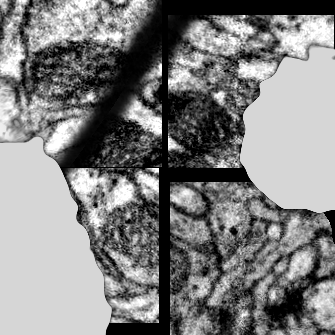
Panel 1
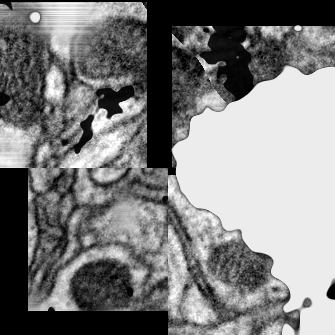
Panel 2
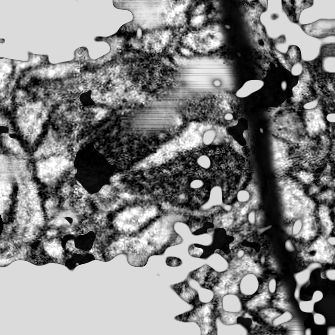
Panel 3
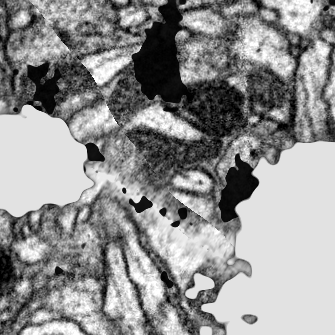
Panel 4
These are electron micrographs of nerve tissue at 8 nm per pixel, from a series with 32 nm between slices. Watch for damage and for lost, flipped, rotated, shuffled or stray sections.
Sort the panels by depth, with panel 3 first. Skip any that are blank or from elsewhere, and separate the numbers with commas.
3, 2, 1, 4

